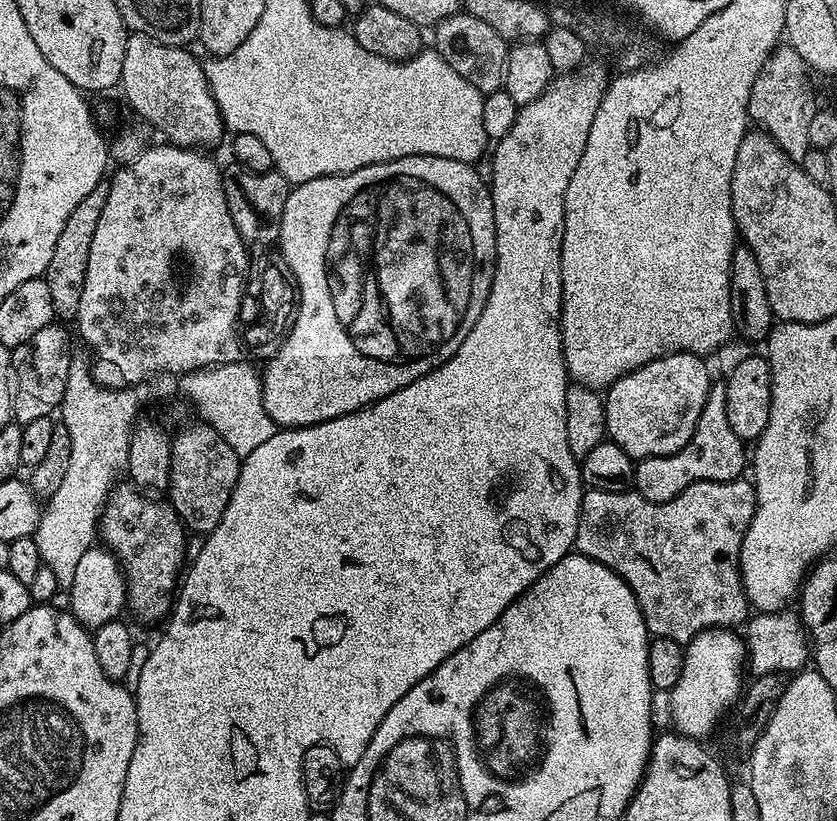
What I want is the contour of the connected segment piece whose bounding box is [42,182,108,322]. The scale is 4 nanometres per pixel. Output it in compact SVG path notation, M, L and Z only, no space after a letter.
M107 183L94 186L94 190L90 190L90 194L86 194L78 206L74 206L70 218L66 218L66 226L62 226L62 234L58 234L58 242L54 242L54 254L42 279L50 290L50 302L61 321L75 321L78 314L78 302L82 302L82 286L86 278L86 262L90 258L90 242L94 242L94 229L98 227L98 218L102 218L107 193Z

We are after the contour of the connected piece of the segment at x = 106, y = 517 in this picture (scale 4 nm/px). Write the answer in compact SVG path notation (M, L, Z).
M113 487L100 514L98 536L124 570L124 583L128 585L127 611L132 611L140 620L163 621L172 611L174 593L186 564L186 529L171 503L127 487Z

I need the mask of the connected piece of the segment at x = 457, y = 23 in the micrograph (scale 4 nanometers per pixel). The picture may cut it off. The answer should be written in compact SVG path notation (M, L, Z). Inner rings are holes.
M459 12L446 18L433 29L435 51L453 67L462 78L474 85L479 92L488 95L503 87L505 60L508 57L508 42L496 30L480 18Z

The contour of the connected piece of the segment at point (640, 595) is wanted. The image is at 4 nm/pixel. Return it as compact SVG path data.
M737 478L726 482L706 482L705 480L694 482L690 486L686 486L686 490L682 490L677 496L670 498L670 502L662 502L661 504L642 498L634 490L603 492L597 488L588 488L582 498L582 506L578 514L578 534L576 535L574 548L579 555L589 556L594 562L602 562L602 566L614 570L614 574L621 576L632 587L632 593L640 607L644 624L648 627L649 637L673 639L674 642L684 646L687 645L689 640L694 639L698 633L704 632L707 628L736 626L732 624L738 623L737 625L739 625L749 615L748 597L744 595L744 587L740 581L740 550L742 538L746 534L755 513L756 486L748 478Z

